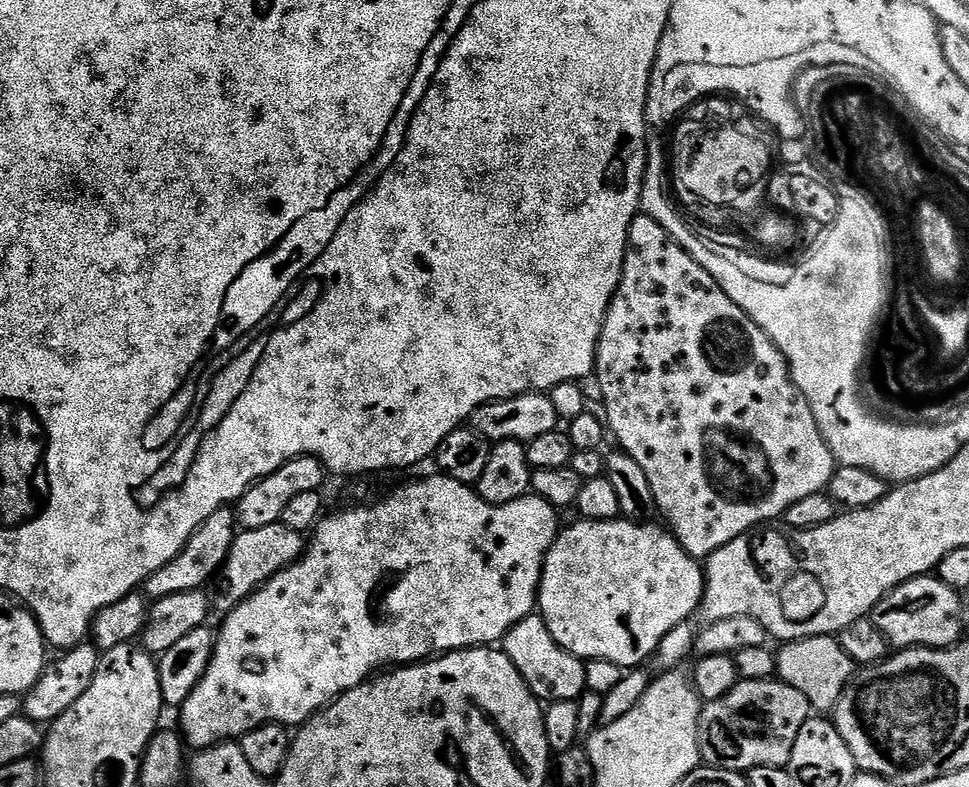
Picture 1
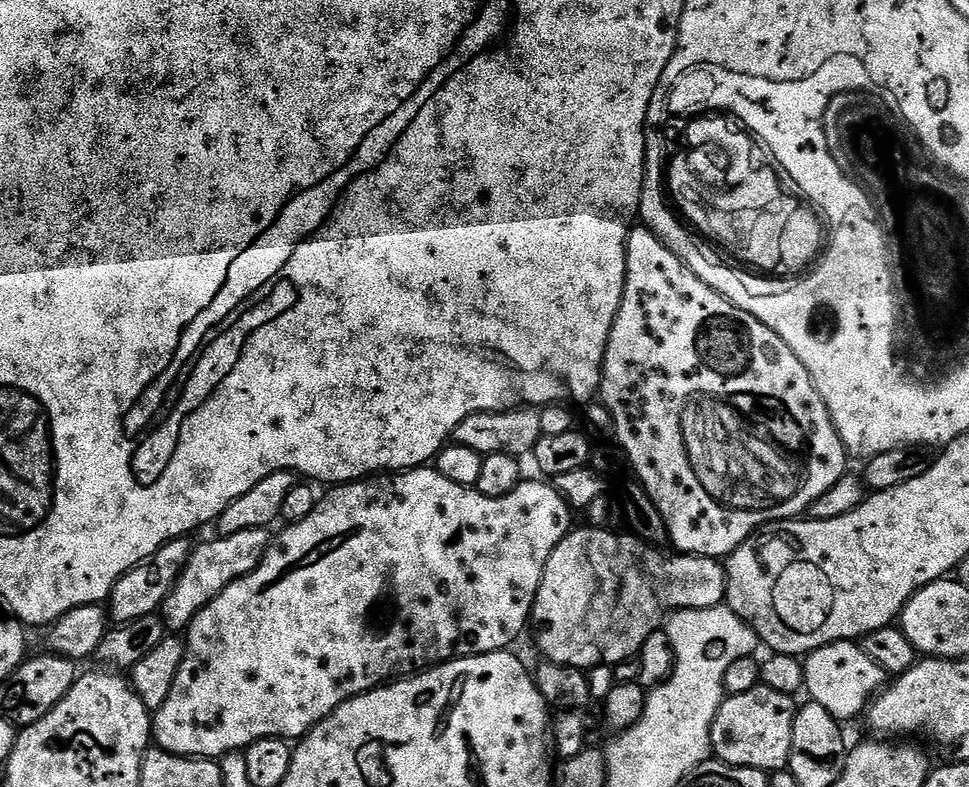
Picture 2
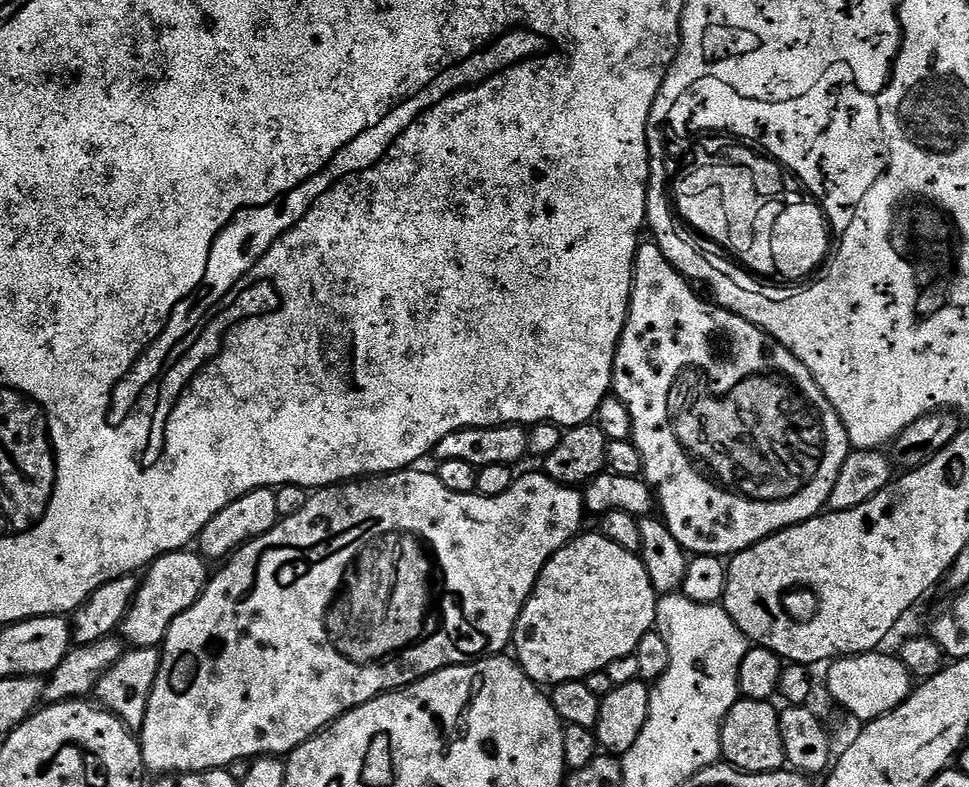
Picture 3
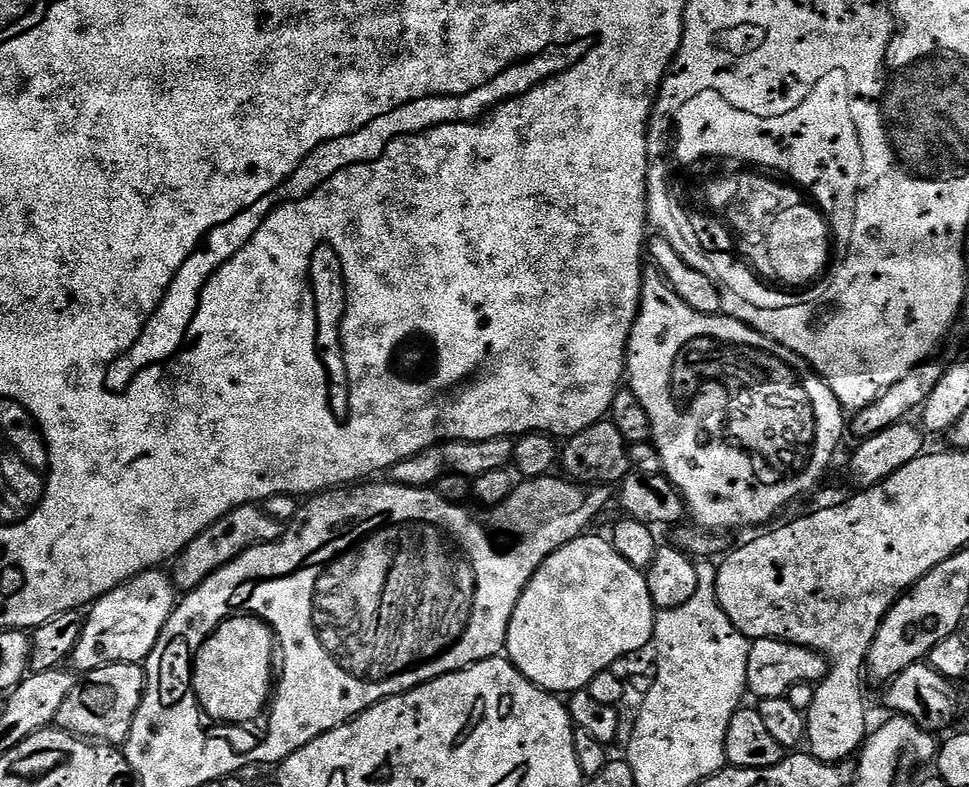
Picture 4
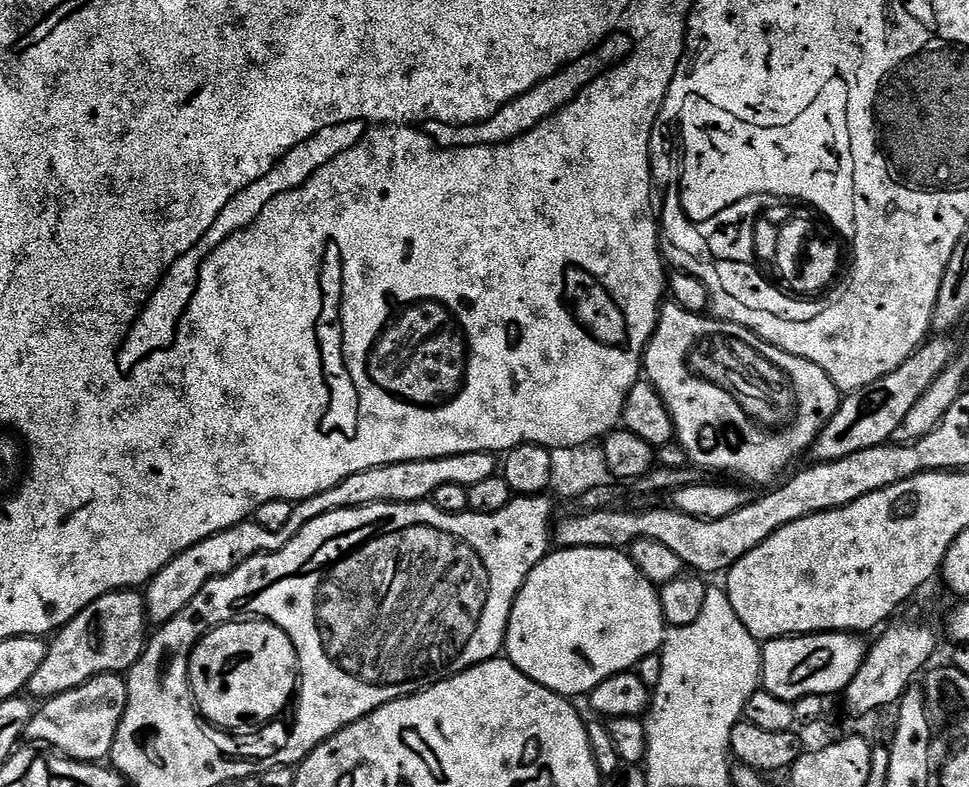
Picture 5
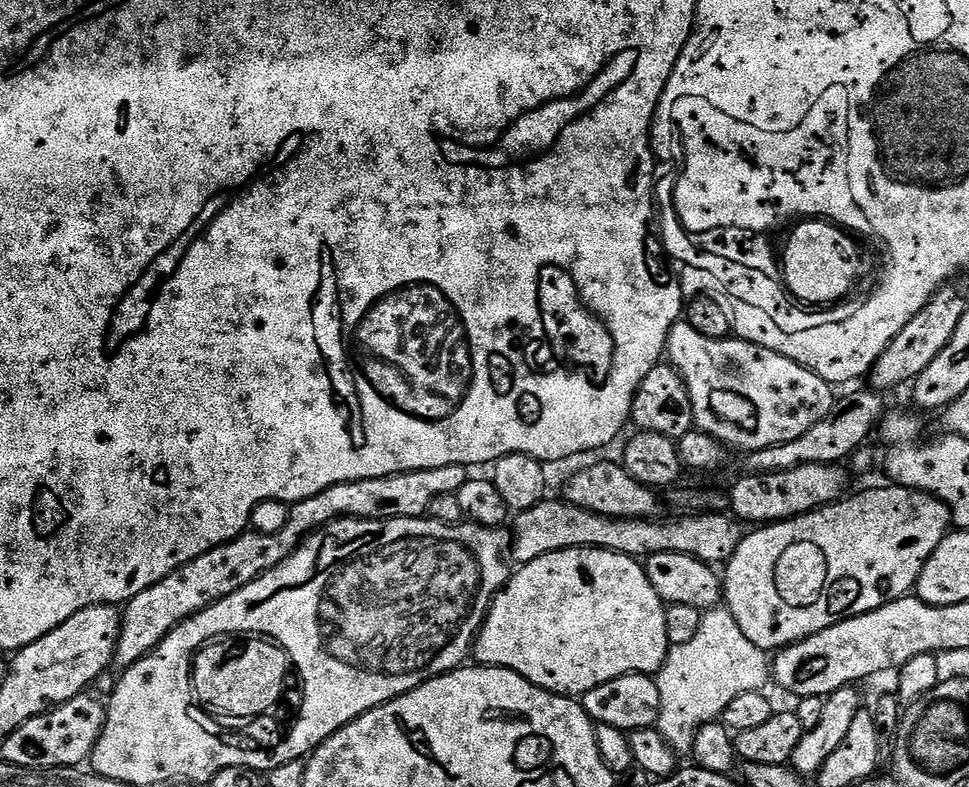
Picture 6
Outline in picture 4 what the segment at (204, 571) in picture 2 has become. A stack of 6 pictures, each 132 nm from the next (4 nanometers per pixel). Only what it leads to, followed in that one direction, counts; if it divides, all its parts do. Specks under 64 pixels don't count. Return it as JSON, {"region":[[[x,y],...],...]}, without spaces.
{"region":[[[164,570],[144,572],[119,584],[87,609],[78,646],[74,646],[70,657],[71,667],[77,673],[87,674],[111,664],[143,665],[177,603],[178,589],[173,577]]]}

